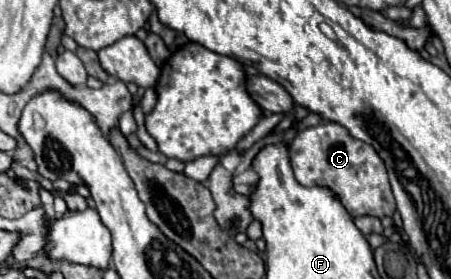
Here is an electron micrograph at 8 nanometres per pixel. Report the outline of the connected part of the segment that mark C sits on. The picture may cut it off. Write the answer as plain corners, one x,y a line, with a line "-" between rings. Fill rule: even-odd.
325,121
297,133
289,149
289,161
295,179
303,187
327,187
335,193
339,203
351,217
391,217
395,213
395,199
387,179
387,169
377,151
359,139
351,139
347,129
339,123

